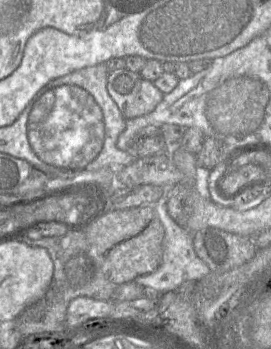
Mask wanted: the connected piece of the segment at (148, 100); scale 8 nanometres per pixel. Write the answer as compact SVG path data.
M129 70L109 72L107 91L125 119L151 113L164 97L153 82Z

